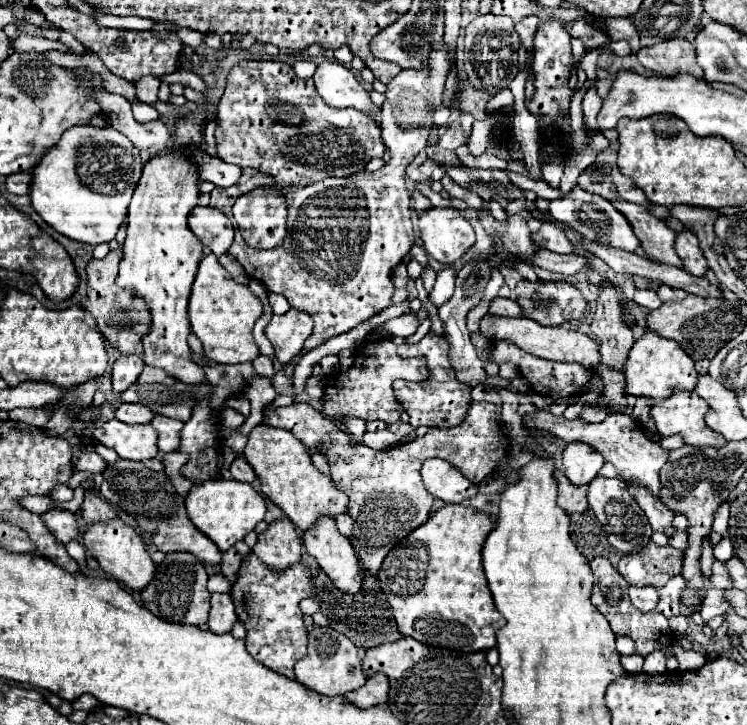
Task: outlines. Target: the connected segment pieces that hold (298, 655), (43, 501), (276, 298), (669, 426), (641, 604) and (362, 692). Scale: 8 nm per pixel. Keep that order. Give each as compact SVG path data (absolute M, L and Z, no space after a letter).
M255 554L243 560L239 578L231 586L231 598L237 616L245 622L247 628L249 654L257 662L265 664L267 668L273 668L287 678L295 678L293 666L307 654L307 628L303 624L299 602L303 598L309 598L311 594L311 572L305 564L299 562L285 572L273 572Z
M27 496L27 498L21 498L21 506L27 510L33 510L35 514L45 514L49 510L55 510L57 502L49 496Z
M269 294L269 304L273 308L273 314L285 314L291 308L287 298L281 294Z
M689 390L675 392L651 406L651 418L661 436L681 434L691 446L725 446L727 440L705 426L707 412L709 404Z
M631 586L629 588L629 598L631 598L633 606L639 608L641 612L655 610L657 604L659 604L659 592L657 592L655 586L641 586L641 588Z
M377 672L369 676L361 688L345 694L345 698L357 708L371 708L377 704L385 704L389 698L389 680L385 678L385 674Z

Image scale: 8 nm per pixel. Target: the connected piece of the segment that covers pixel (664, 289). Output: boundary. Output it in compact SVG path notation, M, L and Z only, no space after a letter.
M661 284L661 286L659 286L657 294L659 294L659 298L661 298L663 302L683 300L683 298L687 298L687 296L689 296L689 294L685 294L685 290L677 290L677 288L671 288L671 286L665 286L665 284Z

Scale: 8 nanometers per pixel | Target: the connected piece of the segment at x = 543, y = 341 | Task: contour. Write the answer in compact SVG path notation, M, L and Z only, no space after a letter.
M483 316L481 320L481 334L493 342L499 340L507 340L515 346L519 346L521 350L525 350L527 354L545 358L545 360L555 360L555 362L579 362L587 368L595 368L599 364L599 344L589 338L587 334L581 332L573 332L573 330L565 330L565 328L547 328L541 326L529 318L501 318L501 316Z

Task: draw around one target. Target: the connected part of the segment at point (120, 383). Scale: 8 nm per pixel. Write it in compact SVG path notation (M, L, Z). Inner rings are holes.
M121 354L115 364L113 364L113 390L123 392L127 390L141 374L145 368L141 356L131 356L131 354Z

